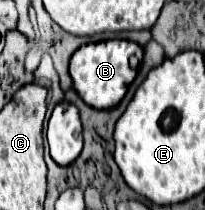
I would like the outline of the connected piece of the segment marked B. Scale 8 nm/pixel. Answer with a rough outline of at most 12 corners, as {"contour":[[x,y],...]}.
{"contour":[[136,42],[86,44],[70,58],[88,106],[116,106],[136,78]]}

